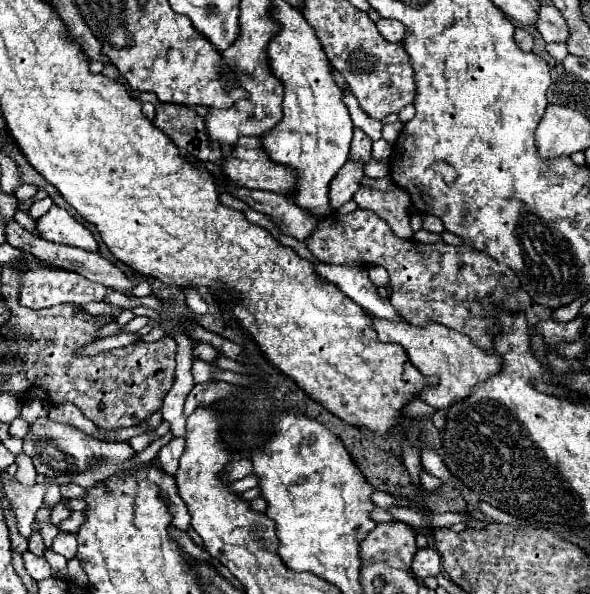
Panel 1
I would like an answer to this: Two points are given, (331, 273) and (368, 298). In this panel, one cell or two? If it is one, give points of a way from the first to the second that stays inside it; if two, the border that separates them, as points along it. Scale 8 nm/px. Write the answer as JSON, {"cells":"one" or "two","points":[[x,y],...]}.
{"cells":"one","points":[[360,297]]}

